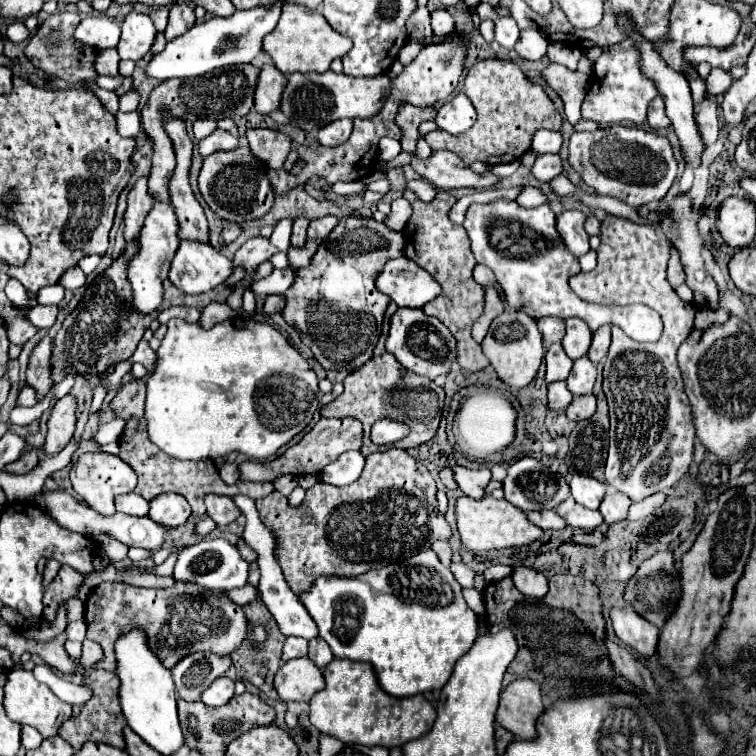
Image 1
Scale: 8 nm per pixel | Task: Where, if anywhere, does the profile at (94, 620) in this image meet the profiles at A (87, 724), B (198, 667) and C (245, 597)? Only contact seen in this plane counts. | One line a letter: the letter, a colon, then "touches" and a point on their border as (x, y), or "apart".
A: touches (101, 657)
B: touches (201, 652)
C: touches (232, 600)

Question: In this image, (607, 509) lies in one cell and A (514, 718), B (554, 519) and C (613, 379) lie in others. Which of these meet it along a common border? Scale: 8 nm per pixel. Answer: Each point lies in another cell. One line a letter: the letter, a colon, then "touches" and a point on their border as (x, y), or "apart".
A: apart
B: apart
C: touches (626, 495)

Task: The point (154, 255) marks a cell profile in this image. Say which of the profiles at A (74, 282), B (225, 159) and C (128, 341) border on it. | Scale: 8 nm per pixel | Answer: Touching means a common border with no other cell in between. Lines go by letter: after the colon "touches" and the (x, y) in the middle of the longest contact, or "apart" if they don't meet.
A: apart
B: apart
C: touches (128, 280)

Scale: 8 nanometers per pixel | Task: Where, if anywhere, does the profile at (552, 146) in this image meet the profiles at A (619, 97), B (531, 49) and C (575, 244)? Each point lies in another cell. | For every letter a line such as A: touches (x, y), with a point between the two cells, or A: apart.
A: apart
B: apart
C: apart

